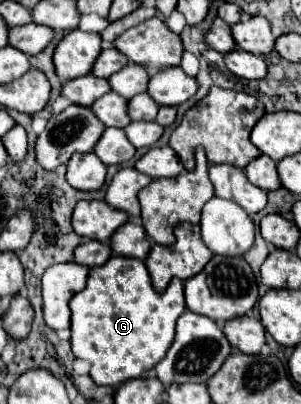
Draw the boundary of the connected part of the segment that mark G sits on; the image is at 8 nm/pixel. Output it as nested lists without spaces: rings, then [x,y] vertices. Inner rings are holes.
[[[114,255],[108,259],[108,263],[90,269],[86,287],[72,297],[70,309],[72,309],[72,353],[92,363],[90,377],[98,385],[122,385],[124,381],[142,377],[144,369],[154,367],[170,349],[176,337],[174,333],[176,319],[186,311],[184,285],[180,279],[174,277],[164,293],[156,293],[152,289],[144,261]]]

